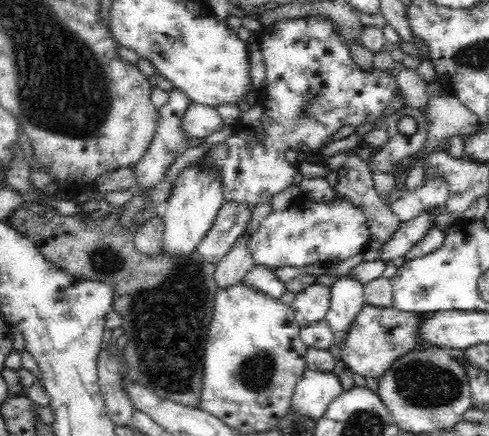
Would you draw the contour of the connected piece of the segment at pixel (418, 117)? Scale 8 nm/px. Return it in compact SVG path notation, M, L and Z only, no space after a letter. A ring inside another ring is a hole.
M403 106L395 111L388 116L384 125L389 133L390 142L386 142L382 148L376 149L374 155L368 158L372 172L379 171L391 174L389 168L394 163L420 150L426 140L426 122L421 109ZM406 116L414 118L416 121L416 132L414 134L402 134L398 130L398 122Z

